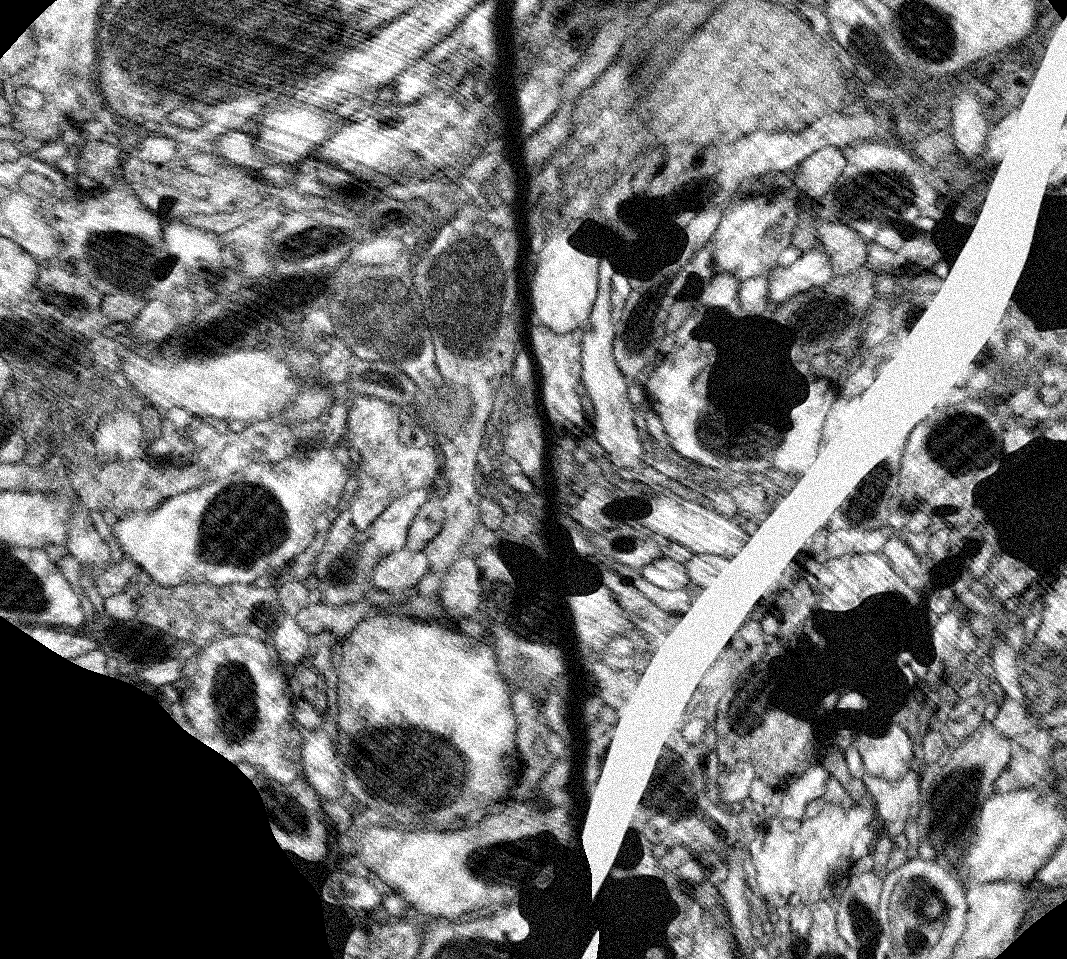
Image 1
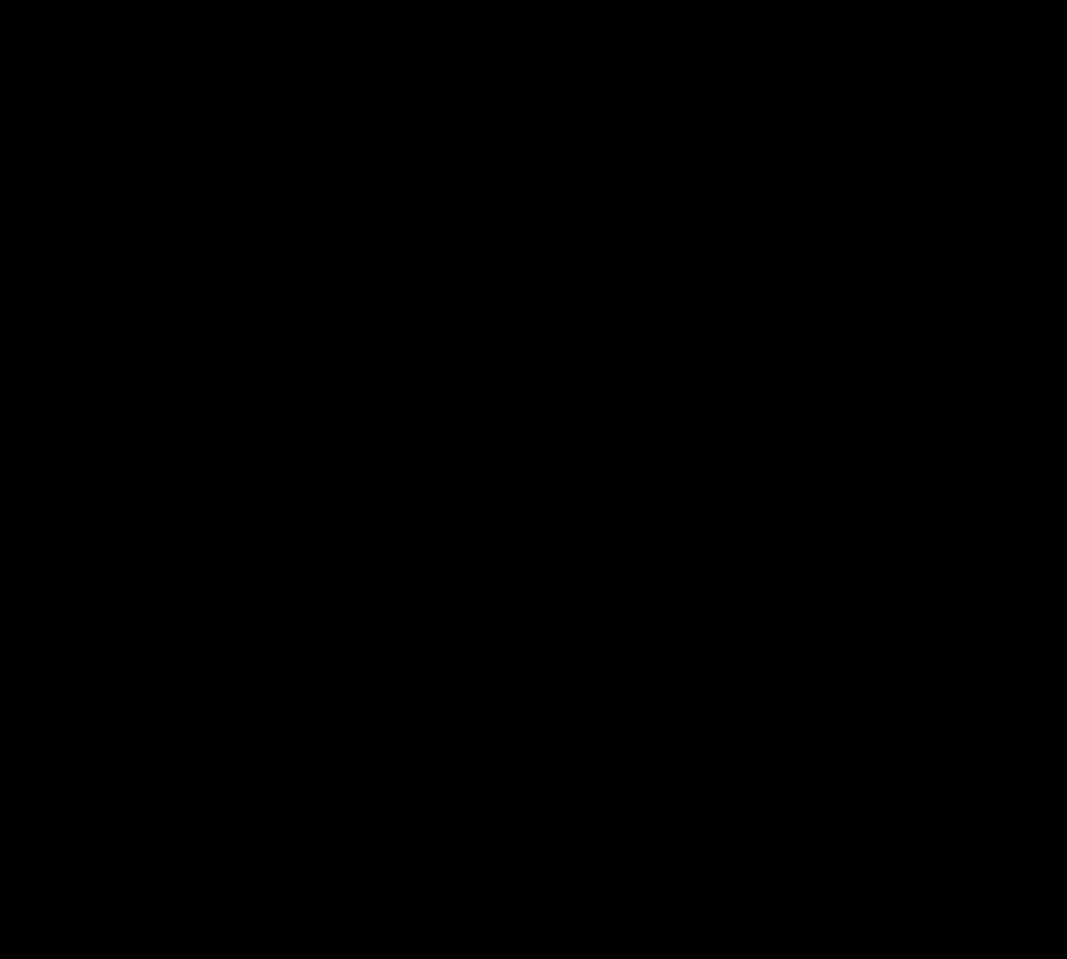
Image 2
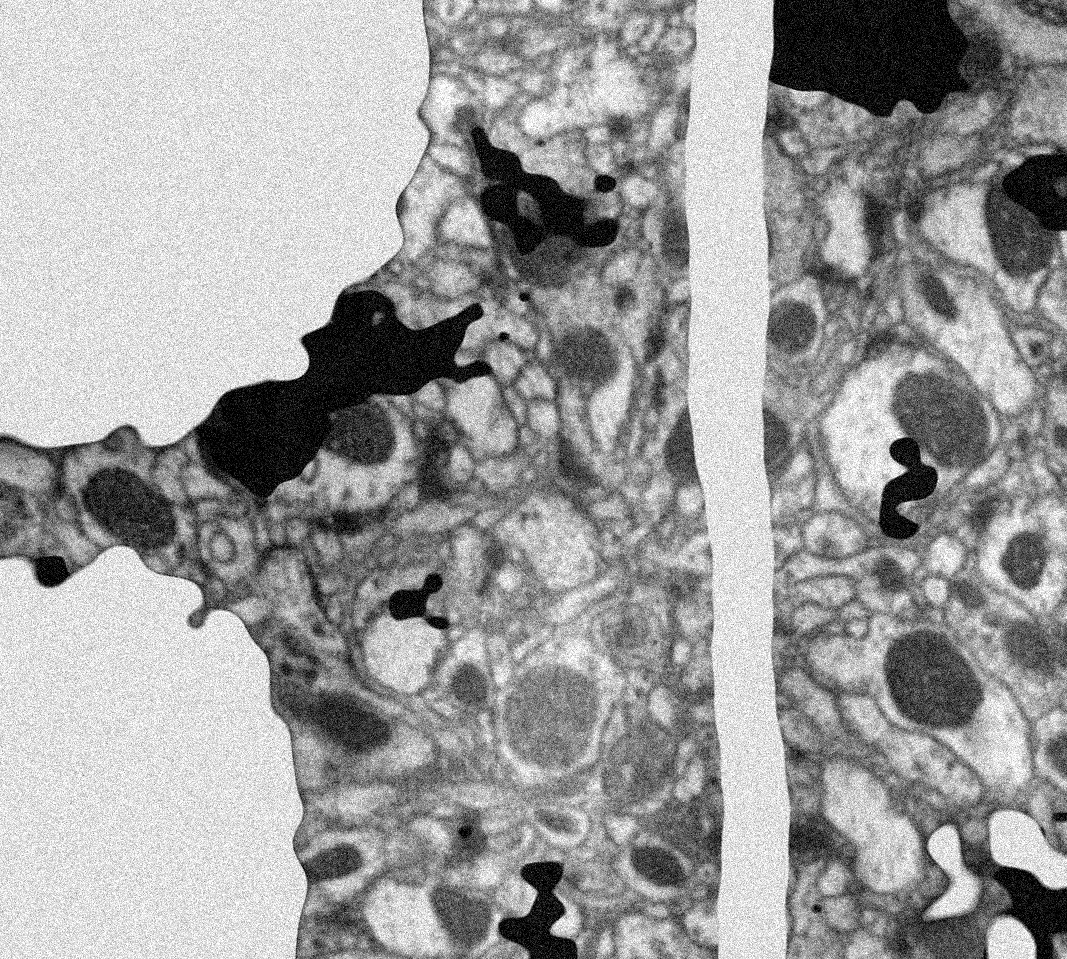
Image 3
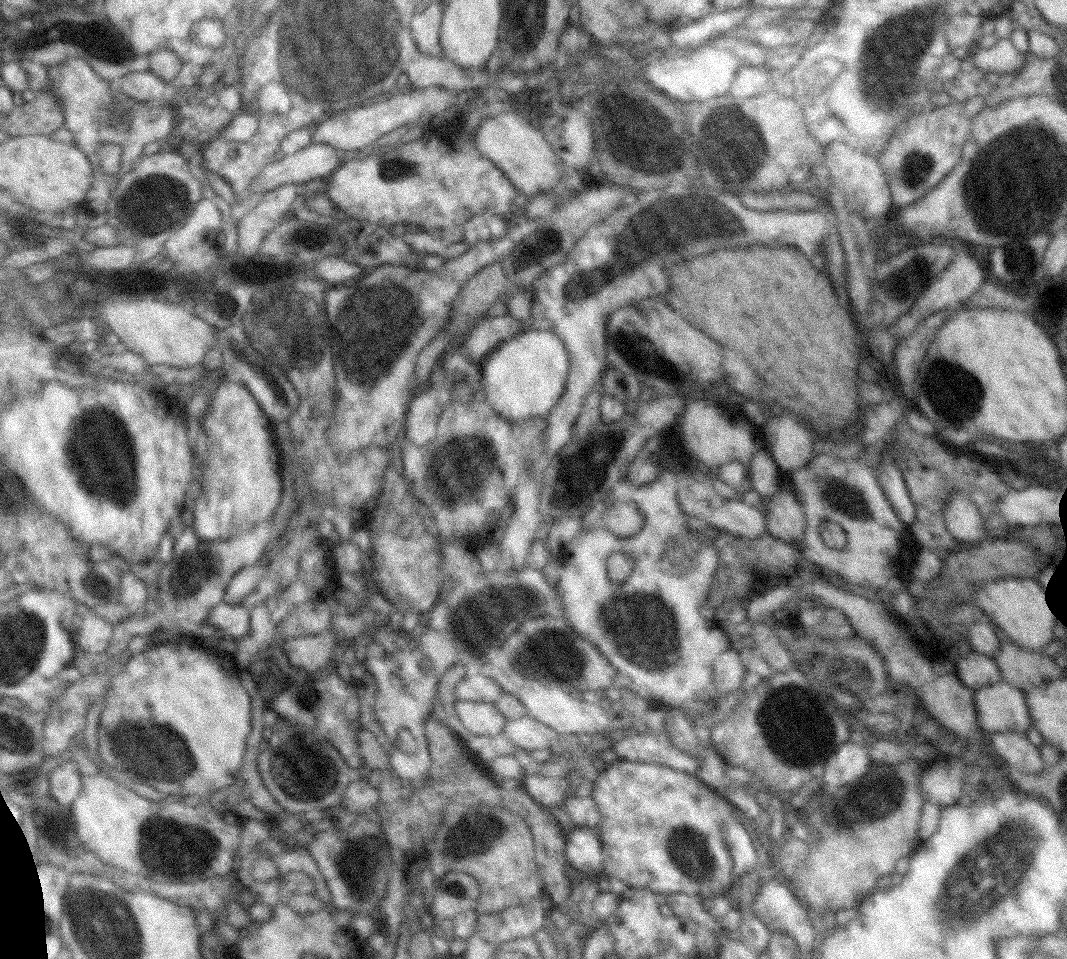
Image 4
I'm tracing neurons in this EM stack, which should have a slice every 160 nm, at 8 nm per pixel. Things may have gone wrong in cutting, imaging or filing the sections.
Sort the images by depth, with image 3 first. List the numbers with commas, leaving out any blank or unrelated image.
3, 1, 4

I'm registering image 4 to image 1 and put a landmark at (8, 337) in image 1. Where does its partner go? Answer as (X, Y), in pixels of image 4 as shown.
(10, 220)

